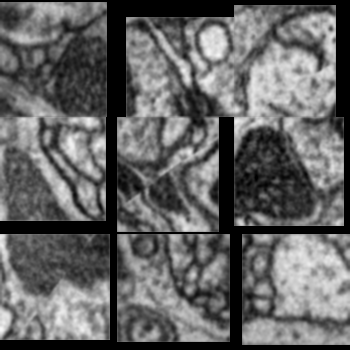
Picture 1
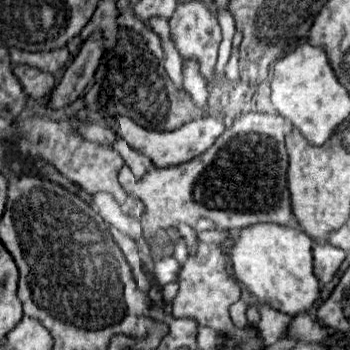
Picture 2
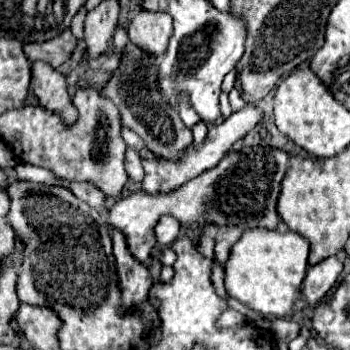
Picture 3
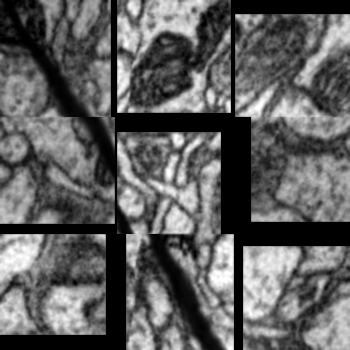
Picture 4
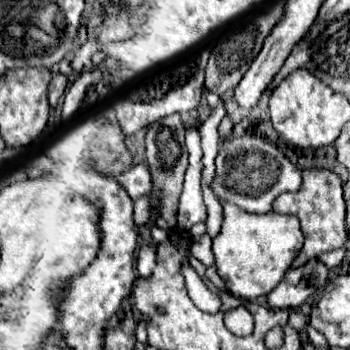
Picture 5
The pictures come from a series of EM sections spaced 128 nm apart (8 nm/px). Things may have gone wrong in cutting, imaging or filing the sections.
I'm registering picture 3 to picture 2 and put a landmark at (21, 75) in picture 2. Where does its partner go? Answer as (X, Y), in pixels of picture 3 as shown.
(20, 64)

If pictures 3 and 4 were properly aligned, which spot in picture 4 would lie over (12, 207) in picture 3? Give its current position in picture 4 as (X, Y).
(33, 198)

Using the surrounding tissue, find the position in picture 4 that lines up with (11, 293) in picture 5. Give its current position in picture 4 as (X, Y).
(27, 284)

